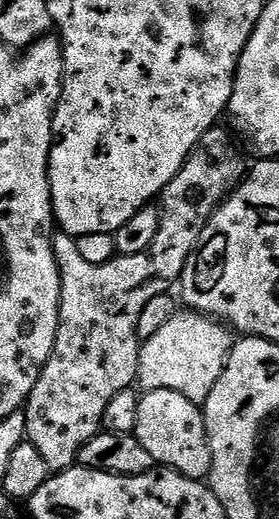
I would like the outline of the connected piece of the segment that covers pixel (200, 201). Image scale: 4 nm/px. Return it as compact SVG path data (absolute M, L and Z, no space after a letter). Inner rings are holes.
M222 126L206 131L190 151L190 157L176 178L168 182L160 197L160 230L148 250L131 256L115 255L113 260L95 266L80 255L75 237L55 235L54 253L62 287L56 342L24 405L26 440L40 450L51 473L57 474L78 464L84 442L102 431L108 402L112 402L120 390L135 387L140 351L140 313L152 298L167 295L170 287L181 281L184 266L194 259L194 253L198 251L204 226L227 196L232 195L246 179L247 153L227 132Z

